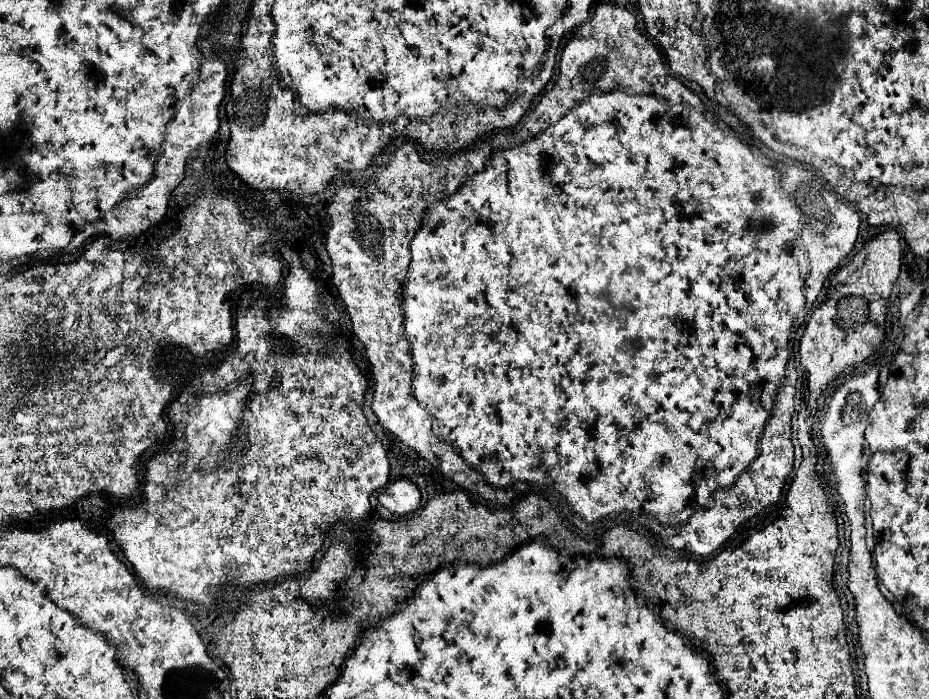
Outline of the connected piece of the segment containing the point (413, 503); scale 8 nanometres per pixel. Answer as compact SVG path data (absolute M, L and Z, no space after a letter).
M403 478L387 484L379 494L379 502L393 514L409 514L419 508L421 492L411 480Z

